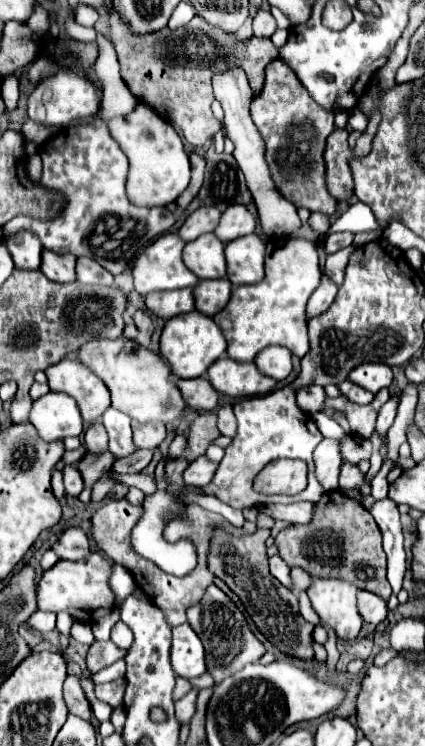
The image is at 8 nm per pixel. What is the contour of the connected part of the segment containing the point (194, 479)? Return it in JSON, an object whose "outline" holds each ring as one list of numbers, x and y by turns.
{"outline":[[202,455,186,467,186,471,182,473,182,479,190,487,202,487,202,485,208,485,208,481,212,481,216,469,218,465,214,465,212,461,208,461,206,455]]}

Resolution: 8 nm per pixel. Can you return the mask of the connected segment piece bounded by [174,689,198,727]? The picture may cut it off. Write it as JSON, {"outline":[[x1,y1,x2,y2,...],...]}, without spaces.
{"outline":[[192,689,186,697,182,697,180,701,174,703,174,707,176,707,176,719,178,719,180,727,186,725,192,719,192,715,196,711,196,695,198,695,198,691]]}

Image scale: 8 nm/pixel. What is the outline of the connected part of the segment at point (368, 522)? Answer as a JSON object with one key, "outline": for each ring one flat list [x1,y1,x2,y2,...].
{"outline":[[340,489,326,491,322,495,322,499,314,505,314,517,310,523,290,525,280,531,276,545,290,567,300,567,312,577,344,579,358,589,376,593,382,599,388,599,392,593,386,579,386,553,382,549,382,533,378,525,360,503,346,497]]}

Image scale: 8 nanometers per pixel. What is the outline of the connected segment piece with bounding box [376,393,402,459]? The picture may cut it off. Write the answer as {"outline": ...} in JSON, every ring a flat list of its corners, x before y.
{"outline":[[398,393,396,397,390,397,388,403,382,405,380,413,378,413,378,421,376,421,376,433,380,435,382,439,382,447,380,447,380,455,386,459,386,453,388,453,388,445,386,445,386,433,390,429,390,425,394,423,394,417,396,417,396,409,398,409,398,401,400,401,400,395]]}

